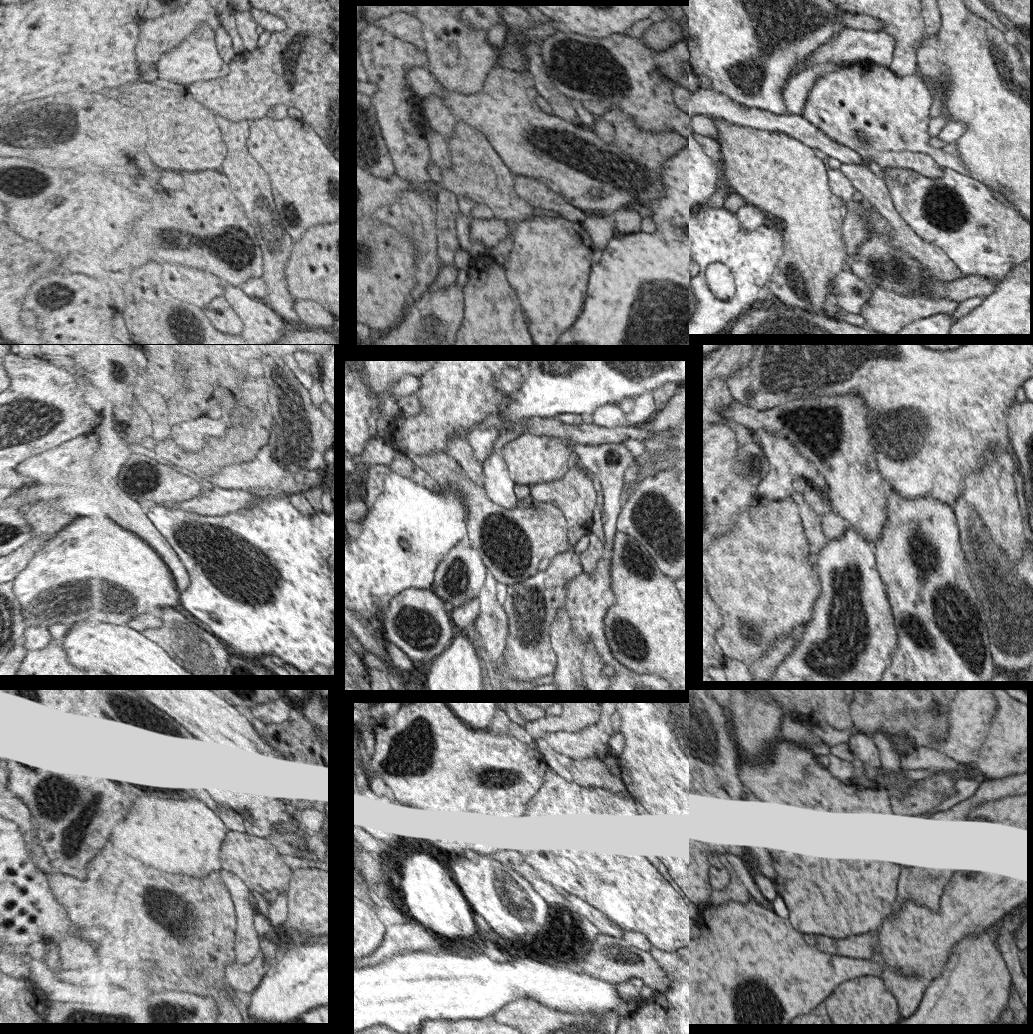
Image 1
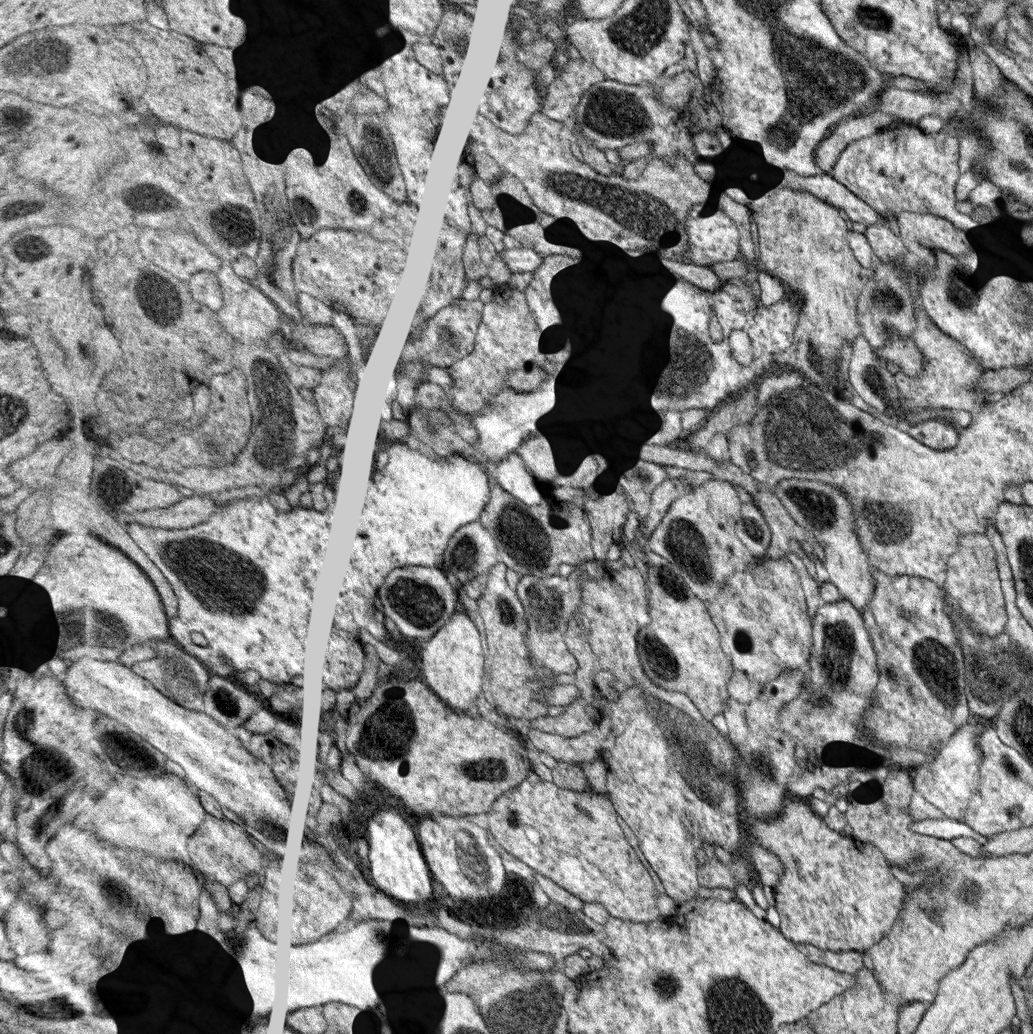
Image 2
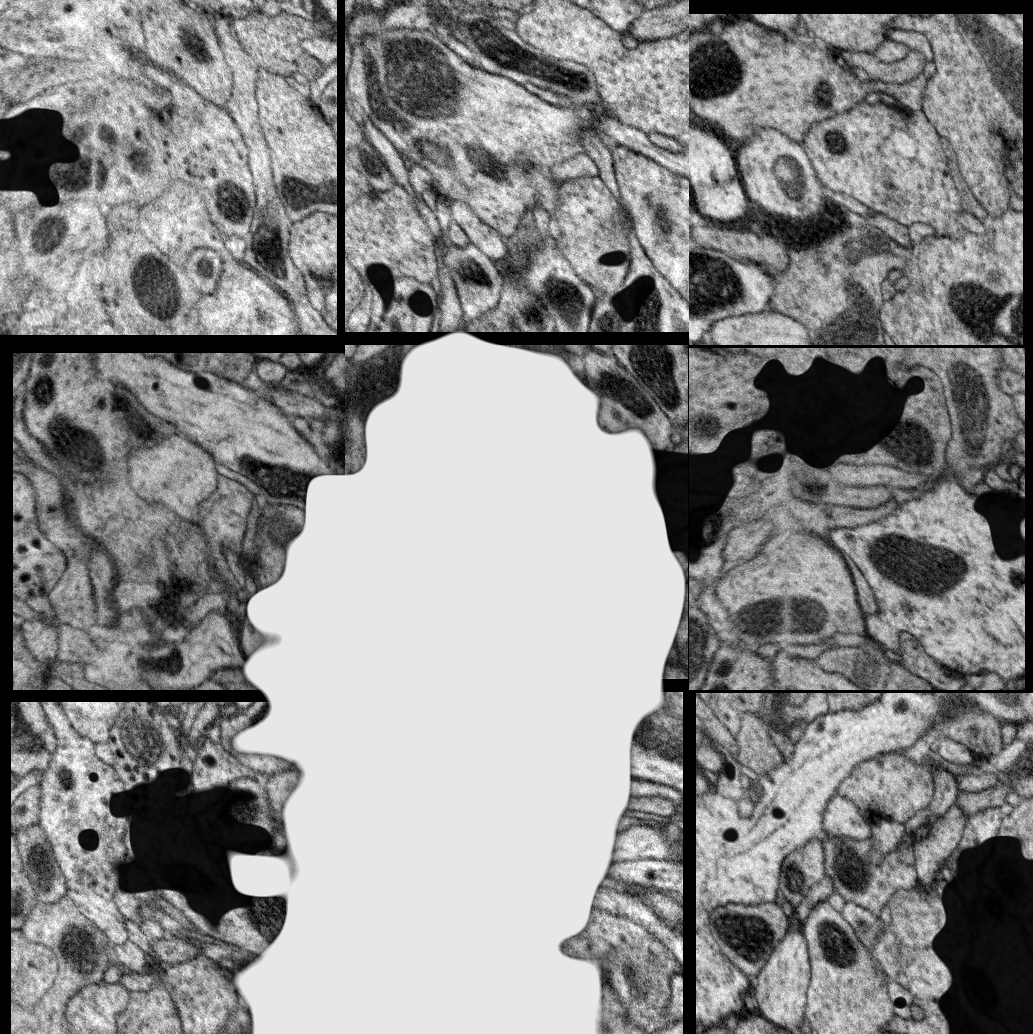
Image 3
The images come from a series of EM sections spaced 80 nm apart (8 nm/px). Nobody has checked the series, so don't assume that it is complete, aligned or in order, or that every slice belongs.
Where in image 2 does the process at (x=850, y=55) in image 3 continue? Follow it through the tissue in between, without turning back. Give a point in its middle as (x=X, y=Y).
(x=589, y=747)

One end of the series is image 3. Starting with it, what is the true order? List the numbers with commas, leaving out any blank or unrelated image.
3, 2, 1

